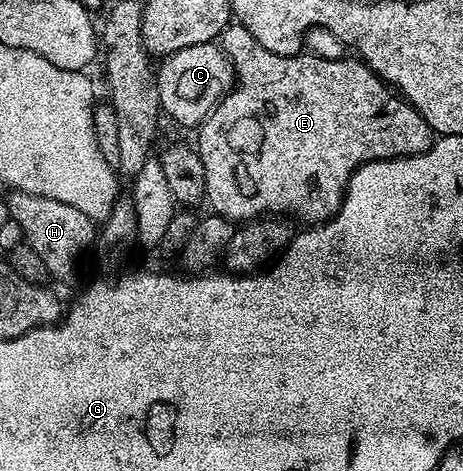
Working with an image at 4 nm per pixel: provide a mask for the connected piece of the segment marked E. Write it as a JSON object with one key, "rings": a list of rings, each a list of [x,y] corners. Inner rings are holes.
{"rings":[[[230,24],[220,36],[219,45],[229,58],[229,63],[233,65],[235,75],[235,85],[216,106],[212,112],[201,123],[196,131],[197,142],[195,149],[203,160],[203,168],[207,172],[207,206],[212,213],[223,216],[229,222],[240,224],[249,222],[252,218],[264,218],[266,216],[294,216],[298,214],[305,224],[320,224],[328,222],[337,209],[341,207],[341,201],[345,199],[345,190],[349,187],[351,176],[359,167],[368,162],[383,162],[386,160],[408,160],[414,154],[422,154],[433,147],[435,135],[433,129],[419,116],[417,109],[410,102],[405,101],[400,94],[391,92],[390,87],[386,86],[360,57],[353,58],[320,58],[317,54],[302,52],[295,56],[279,56],[275,52],[267,52],[247,28],[240,24]]]}

